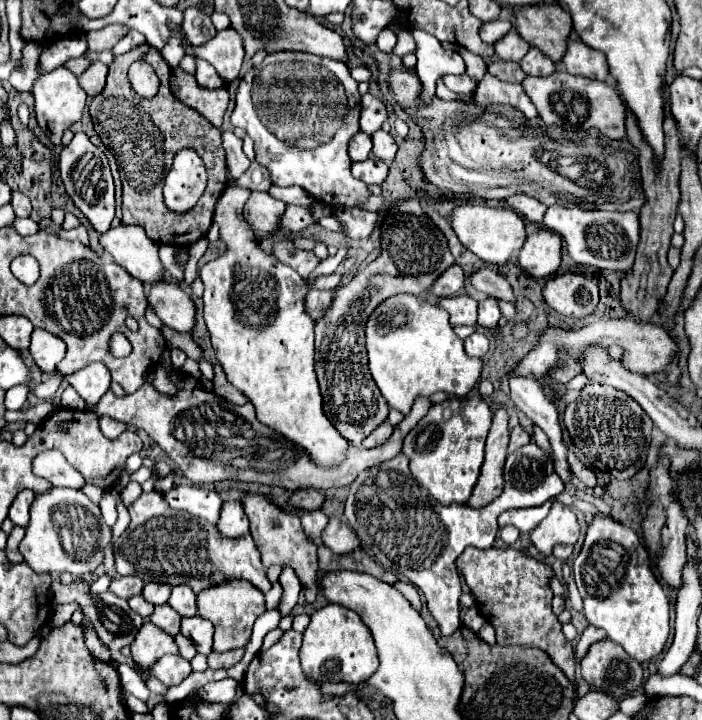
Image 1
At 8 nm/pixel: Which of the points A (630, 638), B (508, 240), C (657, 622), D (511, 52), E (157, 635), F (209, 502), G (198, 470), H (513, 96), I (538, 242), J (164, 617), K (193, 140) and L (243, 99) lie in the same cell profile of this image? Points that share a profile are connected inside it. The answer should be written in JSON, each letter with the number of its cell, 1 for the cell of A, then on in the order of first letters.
{"A":1,"B":2,"C":1,"D":3,"E":4,"F":5,"G":6,"H":7,"I":8,"J":9,"K":10,"L":11}

